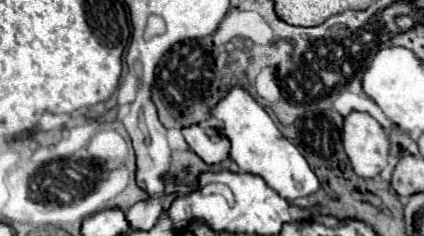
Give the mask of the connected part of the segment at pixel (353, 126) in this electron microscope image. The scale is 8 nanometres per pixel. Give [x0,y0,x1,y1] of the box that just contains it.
[343,112,389,178]

